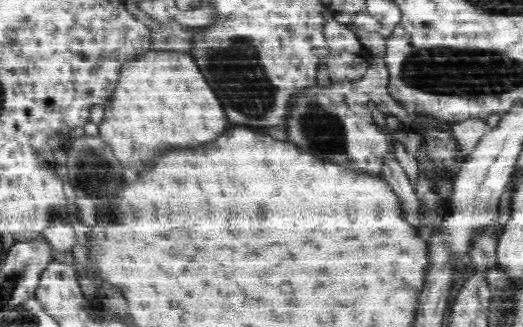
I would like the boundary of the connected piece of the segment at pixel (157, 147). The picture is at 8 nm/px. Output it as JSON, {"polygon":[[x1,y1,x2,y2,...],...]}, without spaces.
{"polygon":[[148,52,122,66,116,90,104,108,99,136,114,148,118,160,134,172,156,168,156,162,174,150,208,144,230,126,220,98,206,82,196,60,178,52]]}

